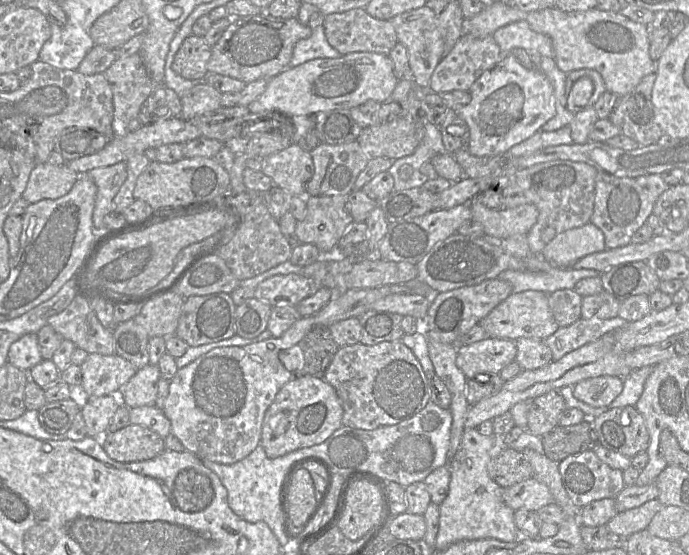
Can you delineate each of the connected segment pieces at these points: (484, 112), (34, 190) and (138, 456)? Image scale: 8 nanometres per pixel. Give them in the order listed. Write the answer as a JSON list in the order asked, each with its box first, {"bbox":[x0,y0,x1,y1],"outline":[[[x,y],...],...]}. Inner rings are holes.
[{"bbox":[457,54,556,157],"outline":[[[512,54],[485,71],[471,86],[471,100],[457,111],[469,128],[467,150],[478,157],[502,157],[520,142],[531,137],[556,112],[553,87],[541,70],[521,65]]]},{"bbox":[22,164,79,204],"outline":[[[36,164],[22,198],[30,204],[44,199],[58,199],[69,193],[78,178],[79,174],[68,168],[67,164]]]},{"bbox":[102,424,166,463],"outline":[[[135,424],[108,433],[102,447],[111,459],[120,463],[151,460],[166,450],[164,438]]]}]

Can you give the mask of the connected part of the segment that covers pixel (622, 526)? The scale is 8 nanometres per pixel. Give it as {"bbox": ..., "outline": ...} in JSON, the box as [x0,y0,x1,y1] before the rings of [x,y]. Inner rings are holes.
{"bbox":[606,498,663,539],"outline":[[[657,498],[652,499],[639,507],[618,512],[606,526],[620,538],[627,539],[632,534],[647,529],[654,515],[663,506]]]}

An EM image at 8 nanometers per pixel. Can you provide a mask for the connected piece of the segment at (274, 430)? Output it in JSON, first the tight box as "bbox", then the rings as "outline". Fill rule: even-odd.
{"bbox":[261,375,343,459],"outline":[[[294,375],[279,390],[265,413],[261,445],[267,457],[274,459],[321,444],[343,425],[342,417],[342,403],[335,389],[323,377]]]}

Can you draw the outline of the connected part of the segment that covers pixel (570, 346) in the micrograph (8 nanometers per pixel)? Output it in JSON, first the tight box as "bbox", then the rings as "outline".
{"bbox":[544,316,626,361],"outline":[[[619,316],[610,319],[580,318],[569,326],[559,327],[544,342],[552,352],[553,361],[558,361],[566,354],[605,335],[613,335],[626,324],[626,321]]]}

